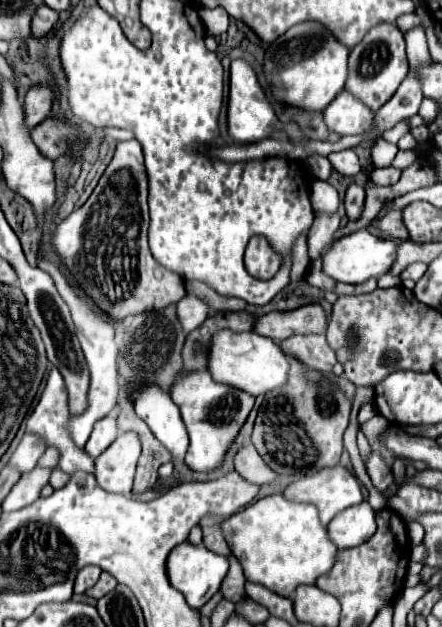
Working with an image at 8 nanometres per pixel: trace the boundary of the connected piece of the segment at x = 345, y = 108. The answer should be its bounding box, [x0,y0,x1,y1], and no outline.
[324,91,374,135]

